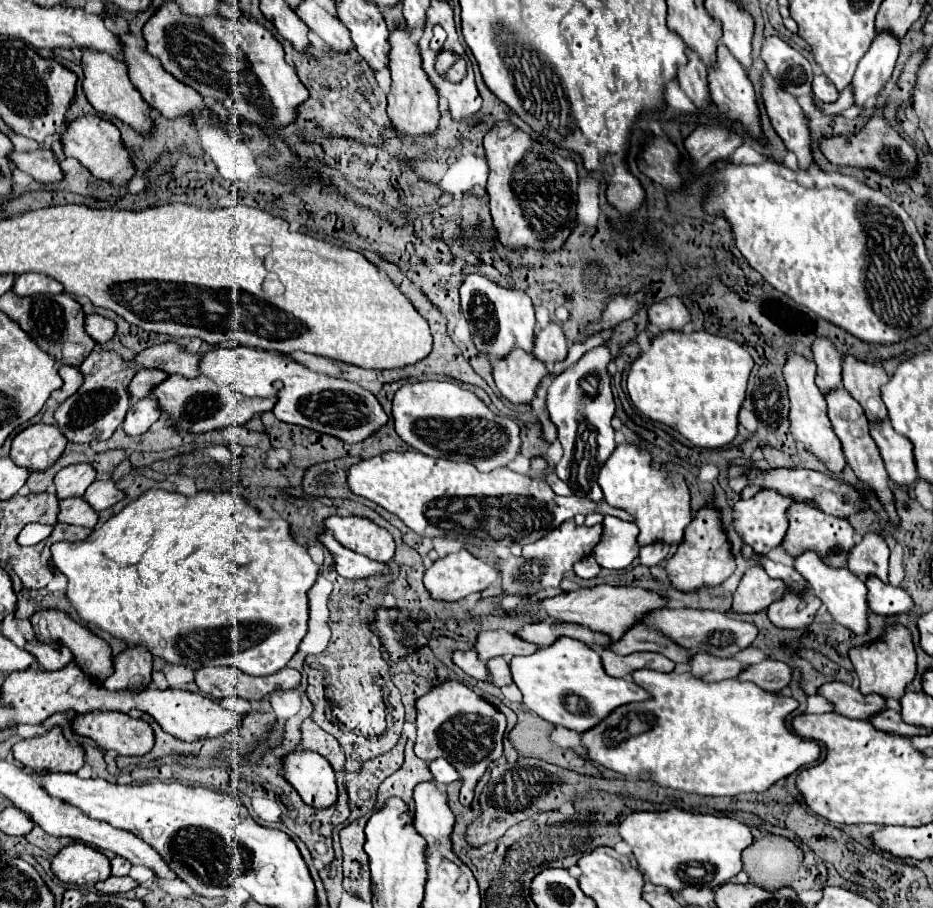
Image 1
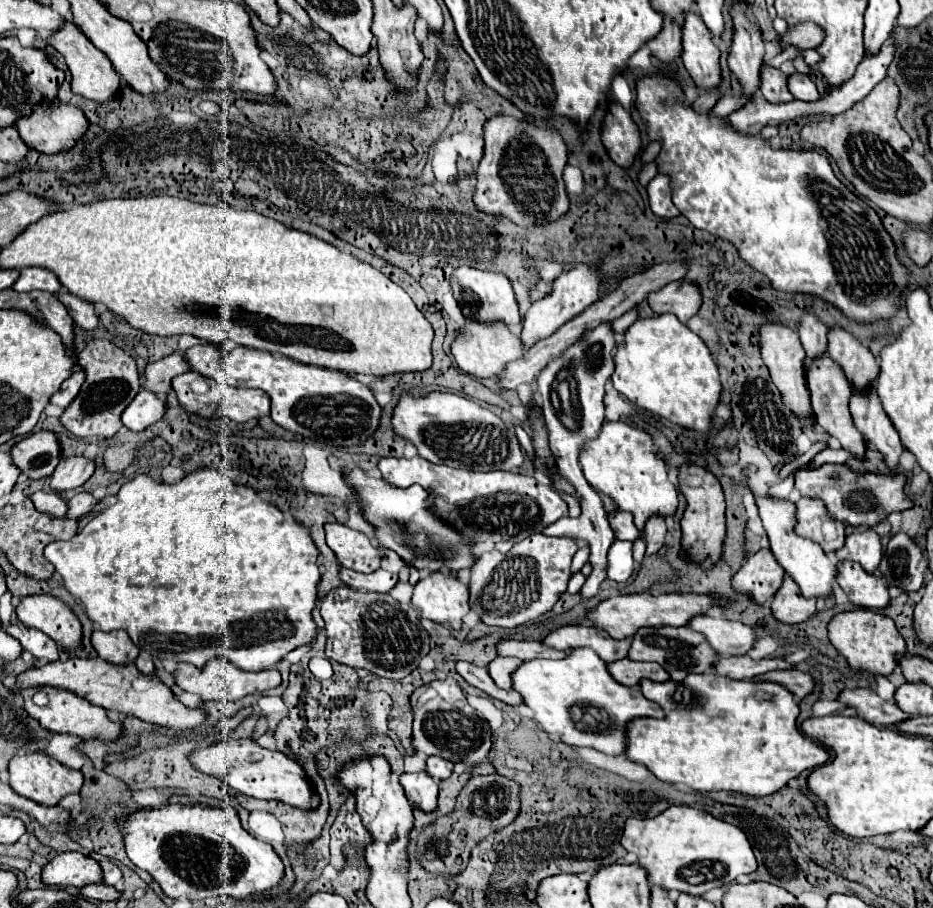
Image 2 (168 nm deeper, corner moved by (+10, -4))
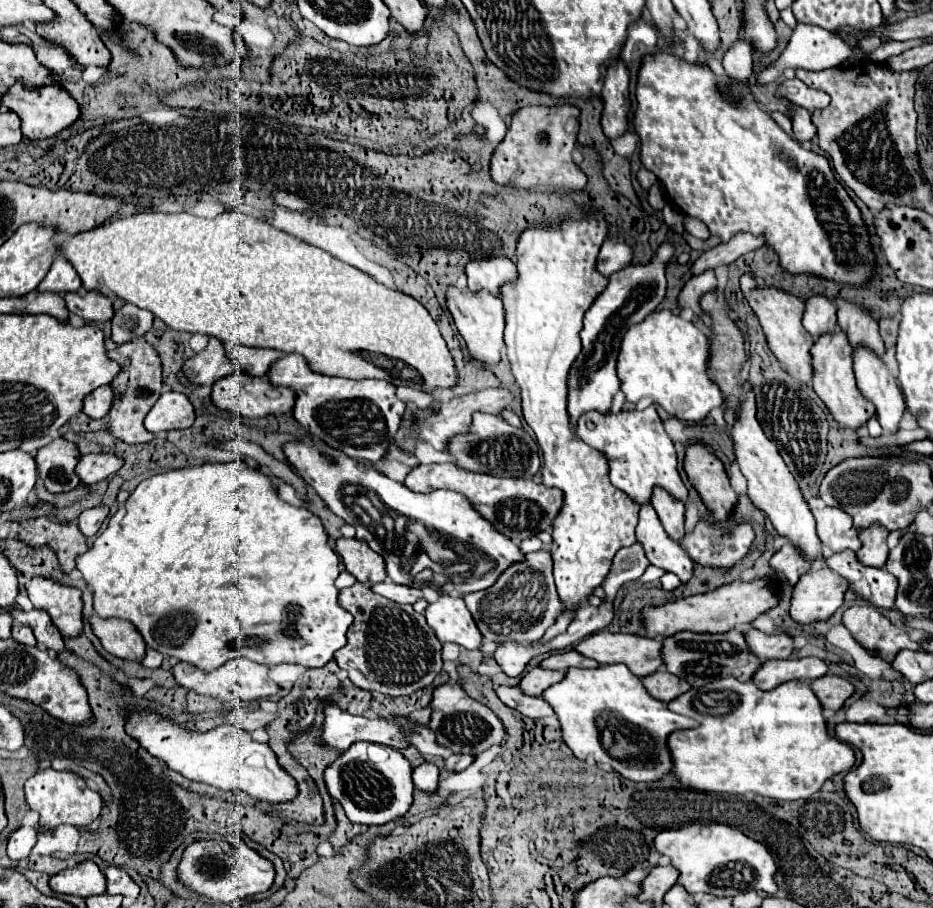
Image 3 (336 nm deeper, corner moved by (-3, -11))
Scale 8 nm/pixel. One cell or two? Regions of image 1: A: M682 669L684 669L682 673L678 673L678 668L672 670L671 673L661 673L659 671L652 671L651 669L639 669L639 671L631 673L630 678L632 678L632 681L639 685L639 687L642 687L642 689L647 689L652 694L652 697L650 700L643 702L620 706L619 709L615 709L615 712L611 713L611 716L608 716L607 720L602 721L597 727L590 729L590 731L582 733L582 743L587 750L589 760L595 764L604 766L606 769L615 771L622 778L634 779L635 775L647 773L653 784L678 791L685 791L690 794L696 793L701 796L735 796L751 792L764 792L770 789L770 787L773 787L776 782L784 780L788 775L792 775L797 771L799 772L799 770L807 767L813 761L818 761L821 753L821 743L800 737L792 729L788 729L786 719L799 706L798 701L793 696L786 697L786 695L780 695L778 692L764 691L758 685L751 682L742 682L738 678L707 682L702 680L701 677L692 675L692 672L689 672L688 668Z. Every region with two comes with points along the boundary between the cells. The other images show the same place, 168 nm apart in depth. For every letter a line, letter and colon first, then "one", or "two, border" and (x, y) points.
A: one

